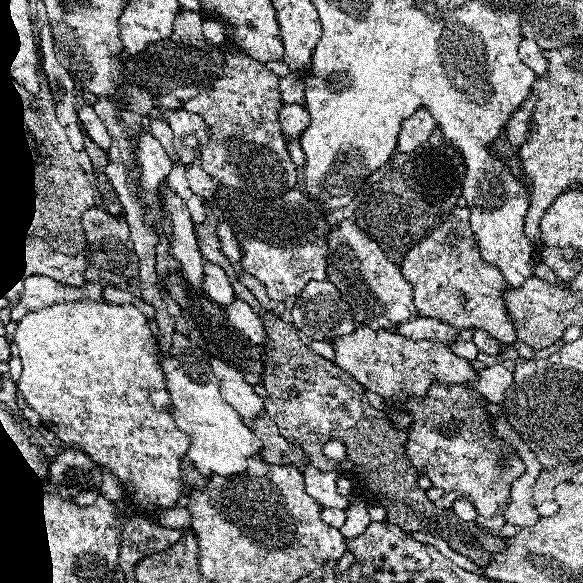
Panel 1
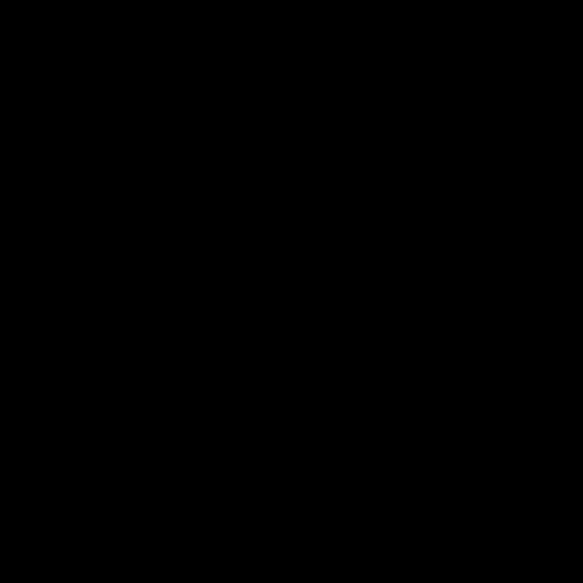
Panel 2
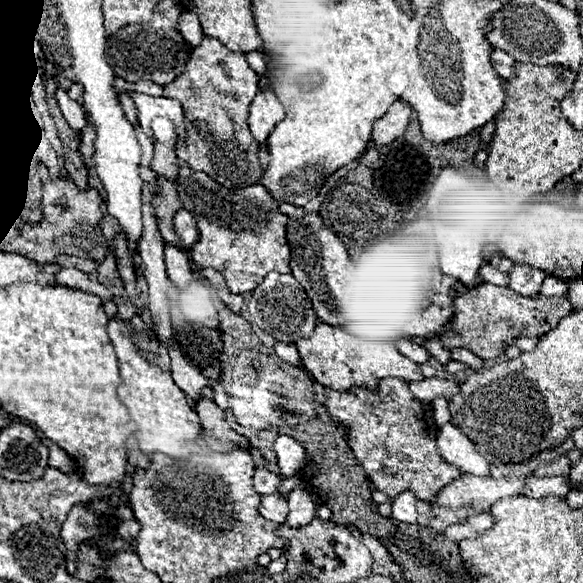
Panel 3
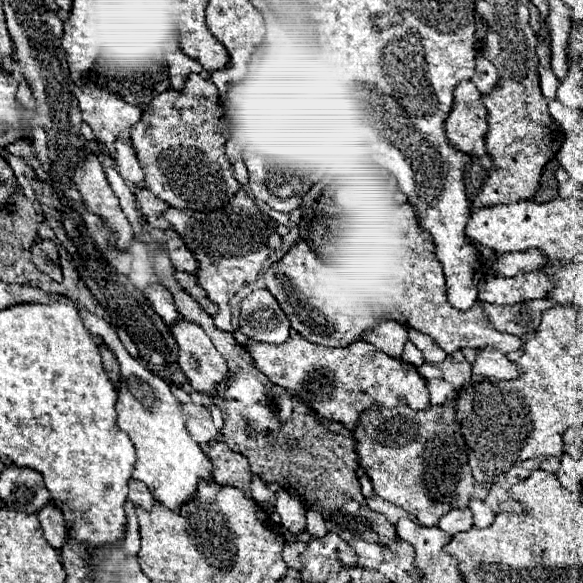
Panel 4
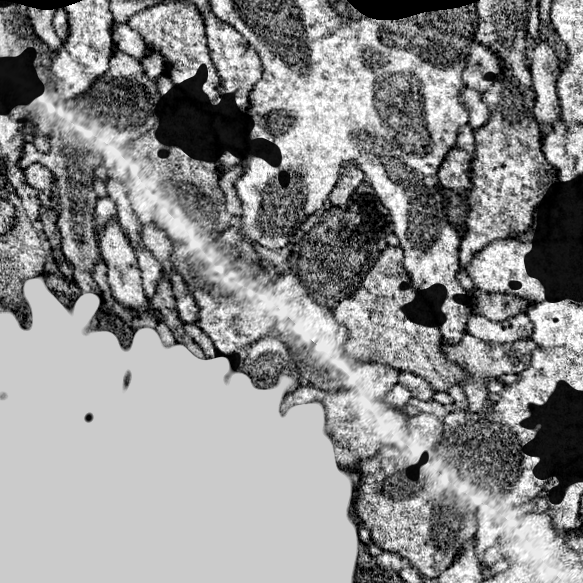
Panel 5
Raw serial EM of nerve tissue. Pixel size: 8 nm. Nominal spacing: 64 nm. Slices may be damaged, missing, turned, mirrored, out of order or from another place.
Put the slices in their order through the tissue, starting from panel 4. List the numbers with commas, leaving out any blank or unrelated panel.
4, 5, 1, 3

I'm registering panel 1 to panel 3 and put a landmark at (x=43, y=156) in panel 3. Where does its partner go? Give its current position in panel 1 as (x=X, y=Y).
(x=73, y=178)

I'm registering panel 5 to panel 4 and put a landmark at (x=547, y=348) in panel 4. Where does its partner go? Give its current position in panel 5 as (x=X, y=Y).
(x=537, y=390)

